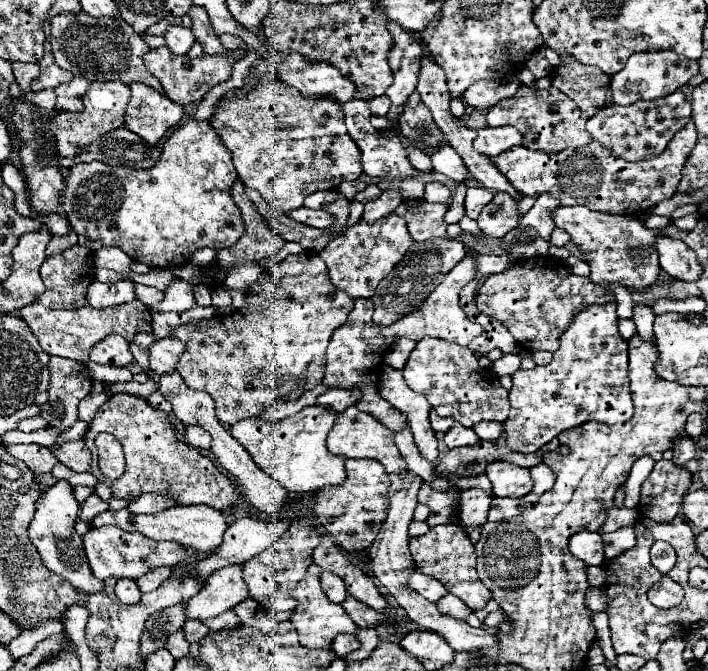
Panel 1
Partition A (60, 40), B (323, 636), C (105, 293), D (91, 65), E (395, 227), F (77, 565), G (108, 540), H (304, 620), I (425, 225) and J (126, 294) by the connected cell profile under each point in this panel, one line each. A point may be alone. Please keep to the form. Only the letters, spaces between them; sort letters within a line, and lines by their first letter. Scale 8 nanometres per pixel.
A D
B H
C J
E
F
G
I

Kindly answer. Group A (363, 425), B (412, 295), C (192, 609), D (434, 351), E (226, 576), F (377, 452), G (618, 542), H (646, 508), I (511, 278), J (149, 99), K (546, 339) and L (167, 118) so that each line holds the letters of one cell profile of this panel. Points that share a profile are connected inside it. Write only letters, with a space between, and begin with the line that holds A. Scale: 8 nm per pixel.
A F
B
C E
D
G
H
I K
J L

